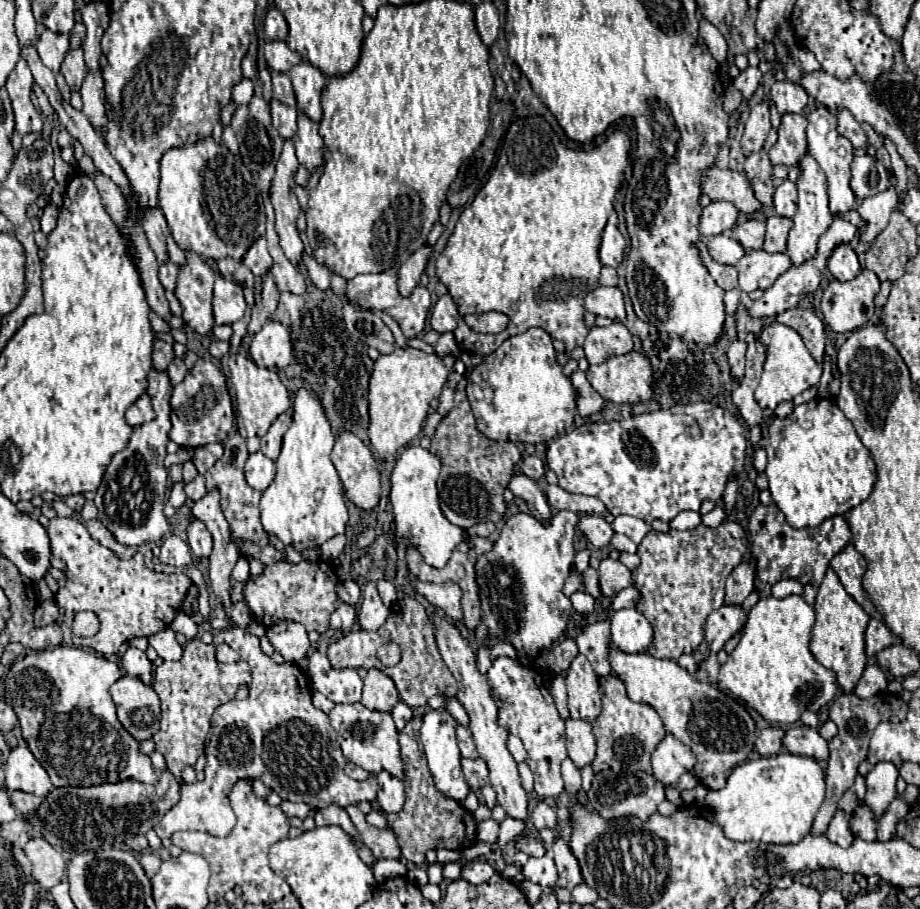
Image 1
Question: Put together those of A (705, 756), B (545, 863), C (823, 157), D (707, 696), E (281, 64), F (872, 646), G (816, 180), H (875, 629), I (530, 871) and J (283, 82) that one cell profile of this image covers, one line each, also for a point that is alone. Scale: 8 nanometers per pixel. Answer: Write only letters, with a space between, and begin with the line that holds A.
A D
B I
C
E
F H
G
J

